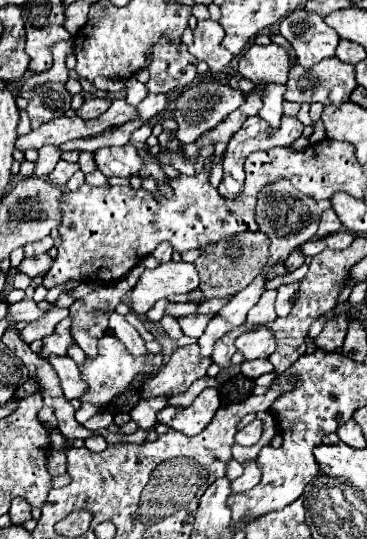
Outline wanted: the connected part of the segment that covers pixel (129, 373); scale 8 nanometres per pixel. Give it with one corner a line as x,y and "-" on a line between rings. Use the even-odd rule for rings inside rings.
112,334
102,336
102,340
98,340
98,356
96,358
88,358
84,360
84,364
80,366
80,376
86,382
86,394
82,394
80,402
90,402
96,404
98,408
104,408
114,396
124,392
124,386
130,386
132,380
136,378
136,374
152,374
158,372
162,366
162,352
152,354
146,352
144,356
132,356
126,346

